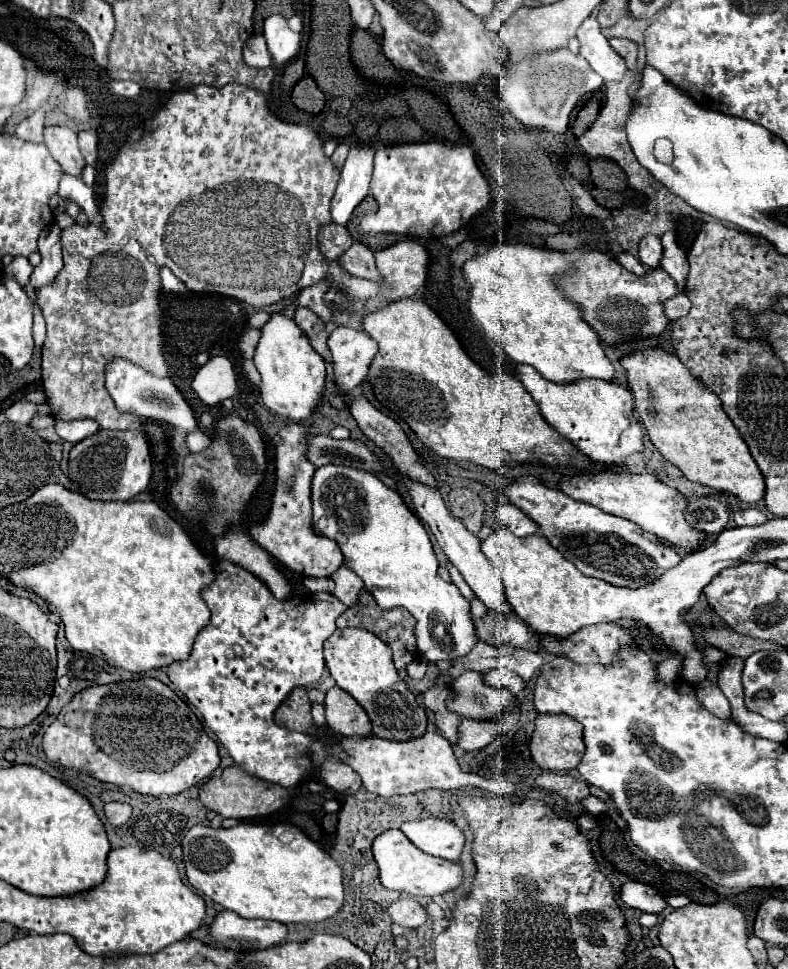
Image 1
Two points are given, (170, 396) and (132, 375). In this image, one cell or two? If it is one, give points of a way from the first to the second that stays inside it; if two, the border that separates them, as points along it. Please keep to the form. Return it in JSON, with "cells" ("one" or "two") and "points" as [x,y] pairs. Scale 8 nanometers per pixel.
{"cells":"one","points":[[146,386]]}

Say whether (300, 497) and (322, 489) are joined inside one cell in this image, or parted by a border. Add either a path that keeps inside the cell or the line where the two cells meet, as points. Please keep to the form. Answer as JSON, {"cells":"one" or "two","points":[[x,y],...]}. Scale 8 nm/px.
{"cells":"two","points":[[316,468],[311,486],[312,523],[317,534],[335,540],[339,545],[340,551],[344,556],[343,565]]}

